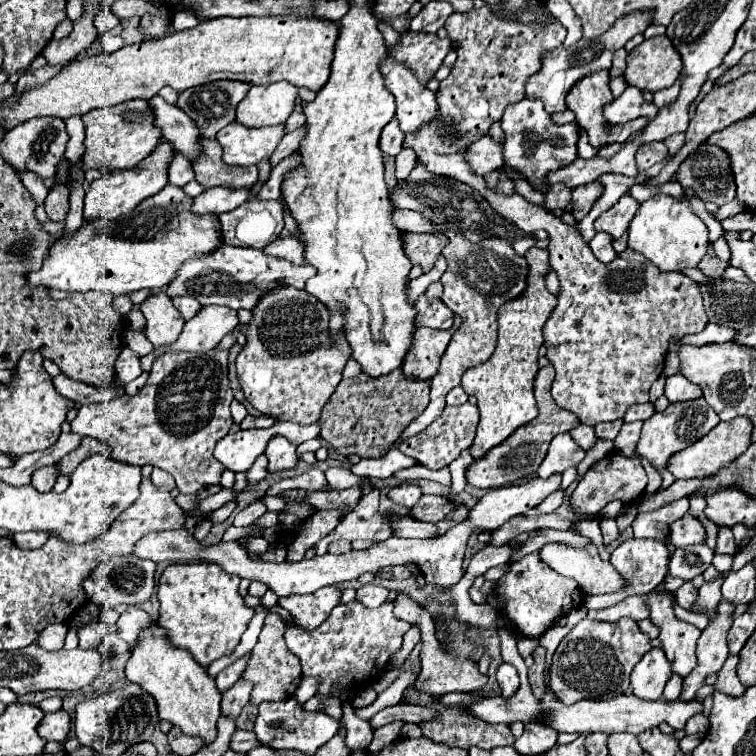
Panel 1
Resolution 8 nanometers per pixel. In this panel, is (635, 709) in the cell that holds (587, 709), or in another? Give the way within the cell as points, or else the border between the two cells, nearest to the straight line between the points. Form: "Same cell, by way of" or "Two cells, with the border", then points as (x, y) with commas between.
Same cell, by way of (611, 710)

